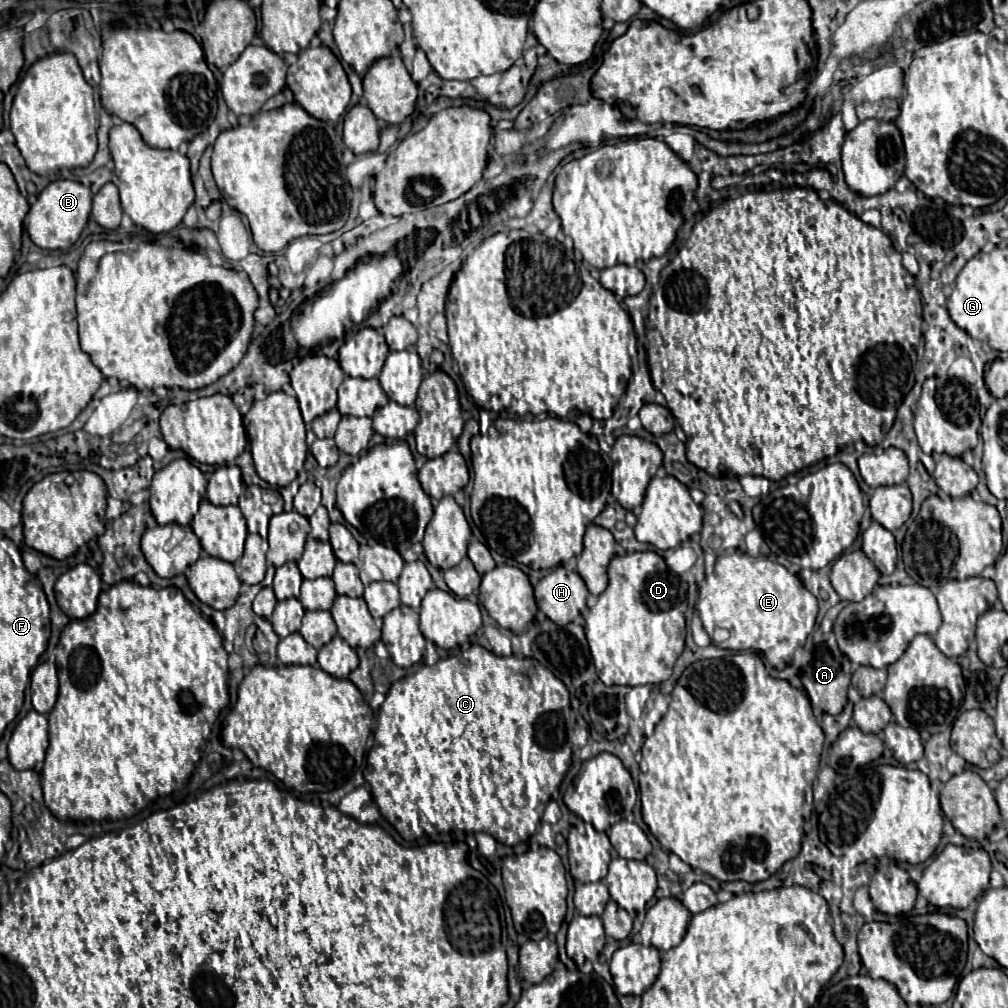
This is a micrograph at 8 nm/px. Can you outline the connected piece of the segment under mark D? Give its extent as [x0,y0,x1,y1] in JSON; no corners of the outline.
[585,551,687,685]

